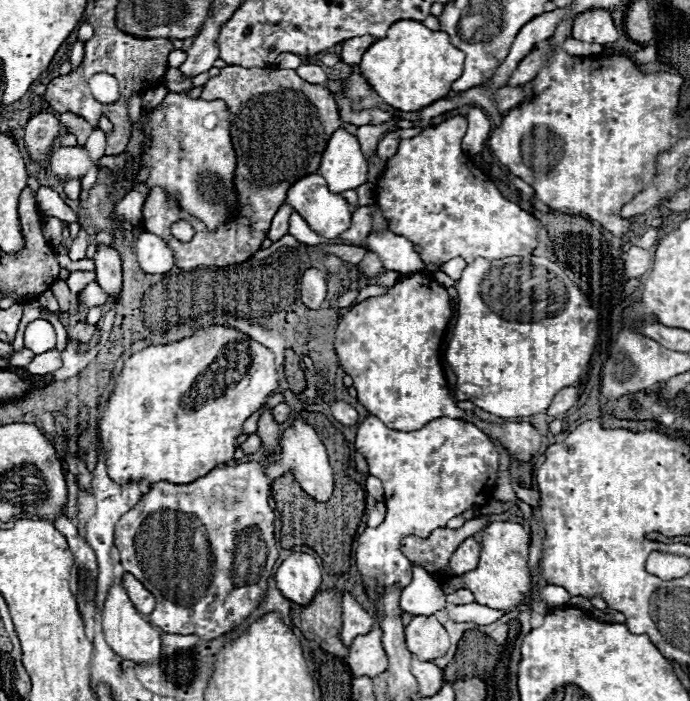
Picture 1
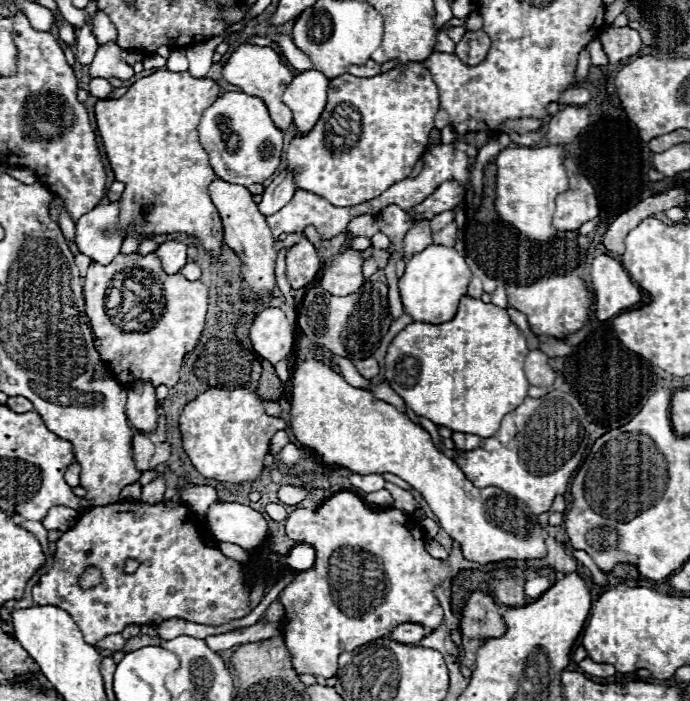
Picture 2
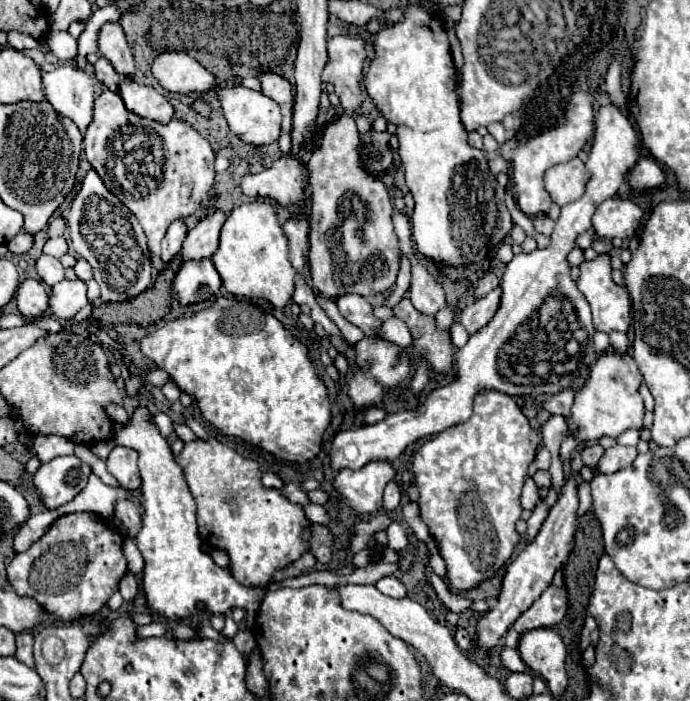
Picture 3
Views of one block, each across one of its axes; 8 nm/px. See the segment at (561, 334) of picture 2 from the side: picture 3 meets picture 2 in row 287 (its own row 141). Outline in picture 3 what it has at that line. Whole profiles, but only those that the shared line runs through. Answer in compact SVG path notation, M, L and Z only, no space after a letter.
M576 92L570 96L568 104L566 104L566 116L564 116L564 124L560 124L554 130L542 132L534 138L530 138L528 142L518 142L518 140L510 140L502 146L502 156L506 160L512 162L512 176L514 176L514 188L516 188L516 204L518 208L528 214L548 213L550 208L550 194L544 190L542 184L542 174L546 172L546 168L558 164L558 162L566 162L570 158L574 158L582 146L586 144L586 140L592 136L594 130L594 114L592 114L592 104L590 98L584 92Z

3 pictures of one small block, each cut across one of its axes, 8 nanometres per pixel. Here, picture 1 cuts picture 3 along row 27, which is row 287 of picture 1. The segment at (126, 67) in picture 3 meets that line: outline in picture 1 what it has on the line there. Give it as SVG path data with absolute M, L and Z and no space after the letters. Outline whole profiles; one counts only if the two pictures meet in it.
M98 244L94 262L96 262L96 282L102 284L102 288L110 296L118 294L122 288L122 264L118 252L106 244Z

